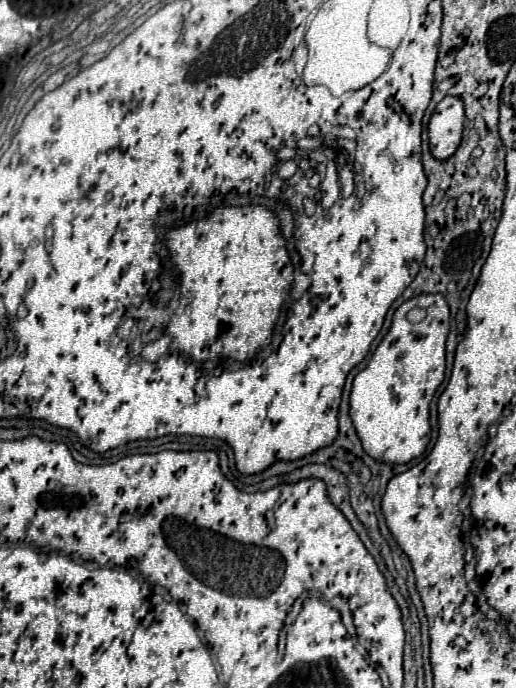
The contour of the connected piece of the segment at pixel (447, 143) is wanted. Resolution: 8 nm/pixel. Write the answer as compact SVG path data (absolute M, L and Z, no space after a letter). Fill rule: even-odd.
M444 97L428 123L430 153L436 159L444 161L450 155L454 155L462 139L462 125L464 125L462 99Z

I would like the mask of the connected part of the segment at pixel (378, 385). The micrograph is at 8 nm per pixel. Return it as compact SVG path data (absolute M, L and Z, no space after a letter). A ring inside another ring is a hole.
M422 293L404 301L392 317L386 337L380 341L366 369L352 383L350 417L362 439L362 447L380 463L408 463L422 455L430 441L430 399L444 379L446 335L450 309L440 293ZM414 307L426 311L420 323L410 323L406 313Z

